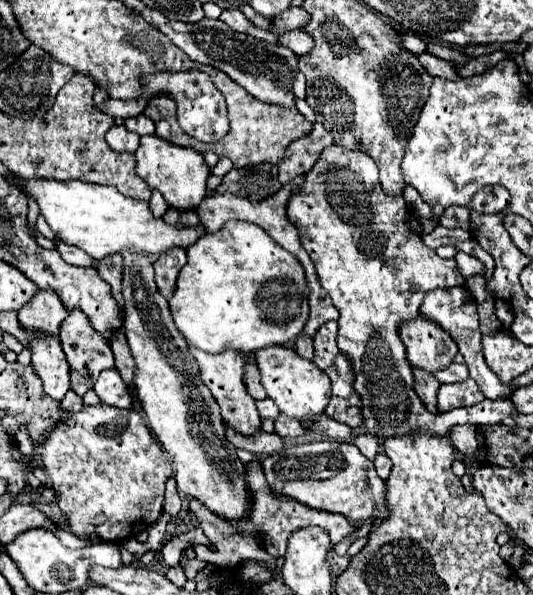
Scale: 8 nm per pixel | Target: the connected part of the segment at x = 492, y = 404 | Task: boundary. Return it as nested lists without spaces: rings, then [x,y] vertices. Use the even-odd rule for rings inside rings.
[[[331,146],[323,150],[321,158],[307,172],[307,180],[301,192],[287,202],[287,216],[297,226],[303,248],[309,252],[321,286],[329,292],[333,306],[341,312],[337,346],[343,356],[349,358],[355,374],[355,392],[363,406],[363,428],[367,434],[375,434],[379,440],[387,440],[403,434],[431,432],[437,438],[447,436],[455,424],[501,424],[505,416],[513,412],[511,400],[483,400],[469,408],[455,408],[443,414],[431,414],[413,390],[413,366],[405,356],[405,346],[399,336],[399,326],[417,318],[419,306],[427,290],[463,286],[465,278],[459,274],[455,260],[443,260],[437,252],[423,244],[421,236],[411,228],[411,212],[401,194],[387,196],[379,184],[377,164],[363,152]]]

